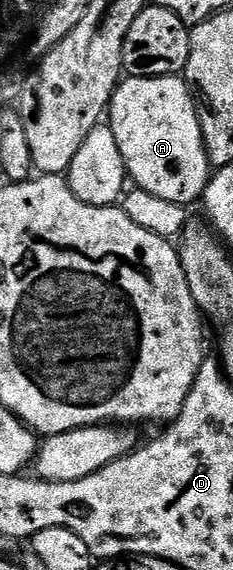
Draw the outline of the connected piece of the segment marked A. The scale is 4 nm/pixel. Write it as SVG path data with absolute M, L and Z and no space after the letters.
M180 75L125 78L112 95L106 123L114 133L114 141L118 141L118 153L122 153L127 178L134 180L139 190L154 193L154 197L162 197L162 201L185 205L192 205L195 199L197 202L203 196L210 178L210 164L204 148L198 104Z

